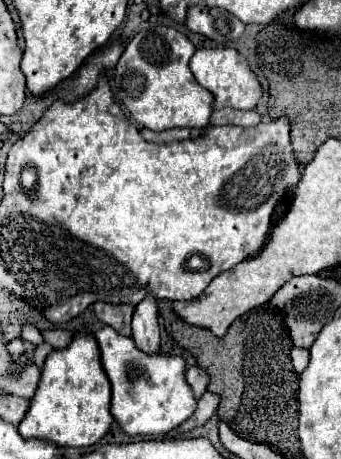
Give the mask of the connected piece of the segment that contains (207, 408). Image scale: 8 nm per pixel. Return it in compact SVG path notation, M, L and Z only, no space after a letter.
M206 392L202 398L198 398L198 406L196 406L194 414L192 414L188 420L184 420L184 424L180 424L180 426L176 428L176 434L190 432L192 428L202 426L210 416L216 414L216 406L218 406L218 404L220 404L220 398L218 398L216 394L212 394L212 392Z

